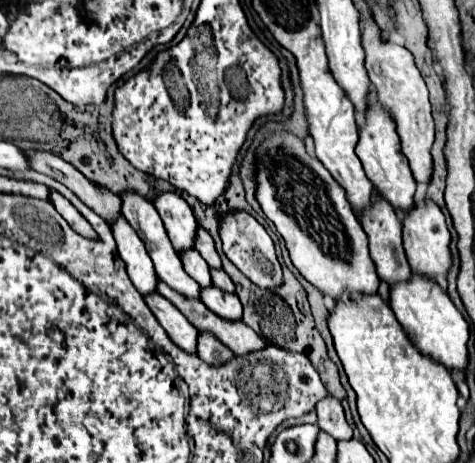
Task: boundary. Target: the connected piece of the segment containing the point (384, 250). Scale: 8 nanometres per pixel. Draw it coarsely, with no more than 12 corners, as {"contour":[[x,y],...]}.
{"contour":[[374,197],[358,215],[378,277],[410,281],[402,221]]}

